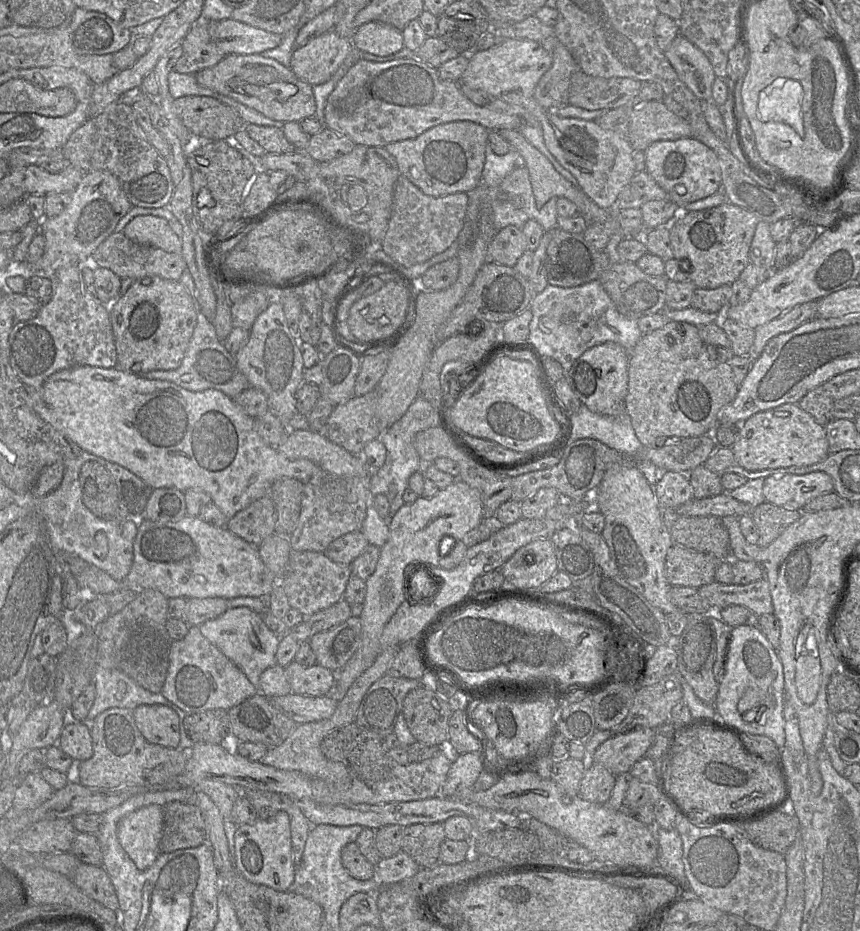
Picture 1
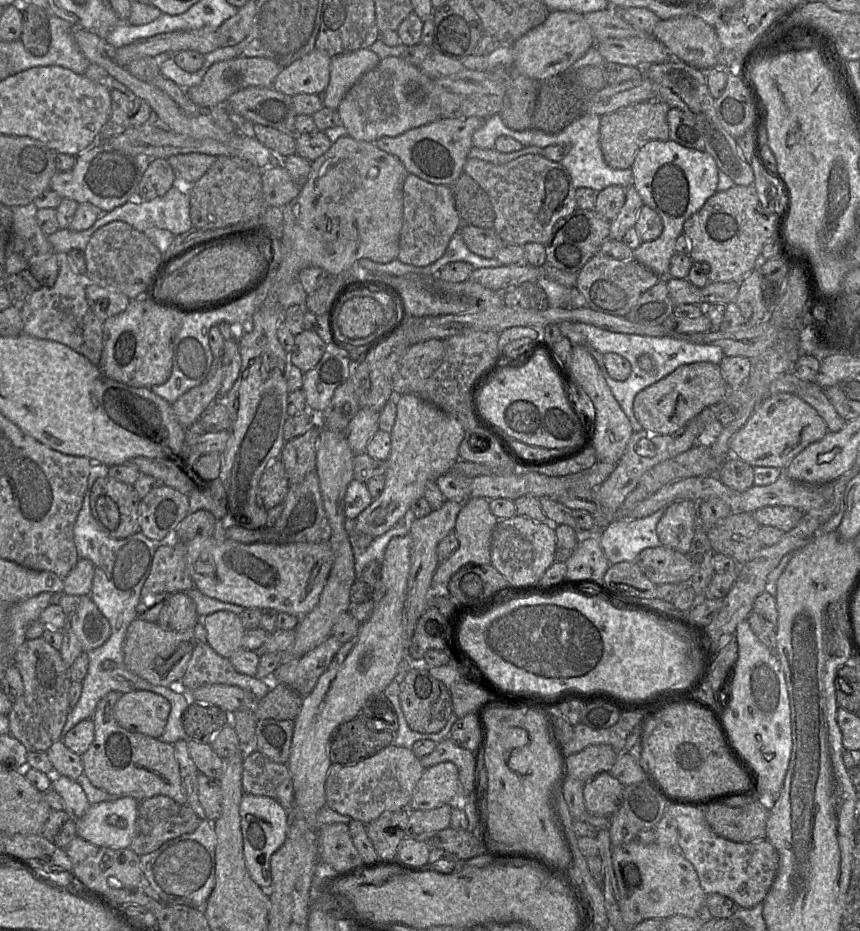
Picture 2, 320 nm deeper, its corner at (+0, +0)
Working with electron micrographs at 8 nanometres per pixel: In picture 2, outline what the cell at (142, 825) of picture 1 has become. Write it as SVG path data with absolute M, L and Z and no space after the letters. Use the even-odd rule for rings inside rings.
M132 797L90 805L85 815L75 821L76 834L100 847L129 848L135 835L138 805L139 801Z

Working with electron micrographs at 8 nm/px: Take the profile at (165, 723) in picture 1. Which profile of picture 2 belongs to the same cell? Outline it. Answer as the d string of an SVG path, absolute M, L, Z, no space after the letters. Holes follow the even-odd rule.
M150 691L122 694L114 707L118 724L124 729L152 738L159 738L171 712L170 702Z

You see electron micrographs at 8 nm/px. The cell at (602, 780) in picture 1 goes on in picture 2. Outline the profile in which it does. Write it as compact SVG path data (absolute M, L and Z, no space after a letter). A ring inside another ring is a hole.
M601 772L585 782L583 794L588 813L612 816L623 802L624 785L610 774Z

